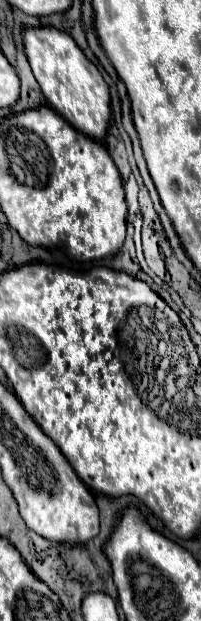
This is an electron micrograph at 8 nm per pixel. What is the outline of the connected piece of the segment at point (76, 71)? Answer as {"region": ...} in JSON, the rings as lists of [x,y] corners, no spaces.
{"region":[[[29,27],[23,31],[23,45],[33,75],[51,107],[77,131],[85,133],[91,139],[103,139],[107,135],[111,119],[109,87],[97,67],[71,39],[71,35],[55,27]]]}

